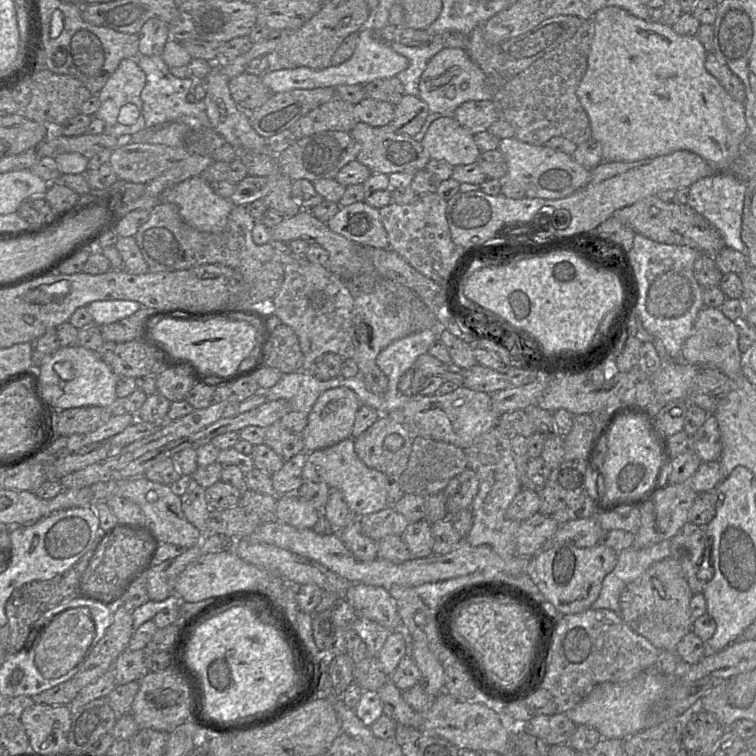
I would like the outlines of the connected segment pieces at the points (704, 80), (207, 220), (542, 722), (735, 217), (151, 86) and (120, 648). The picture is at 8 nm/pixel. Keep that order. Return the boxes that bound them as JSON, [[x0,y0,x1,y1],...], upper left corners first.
[[576,5,747,170],[160,176,234,232],[527,713,577,746],[687,172,748,260],[137,55,212,128],[71,607,134,688]]

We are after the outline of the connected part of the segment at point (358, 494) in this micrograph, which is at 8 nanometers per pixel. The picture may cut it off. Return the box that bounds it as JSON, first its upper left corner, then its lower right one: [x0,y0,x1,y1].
[302,438,387,517]

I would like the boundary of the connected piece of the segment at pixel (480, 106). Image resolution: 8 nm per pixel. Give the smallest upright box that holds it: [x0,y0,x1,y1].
[452,100,498,135]

